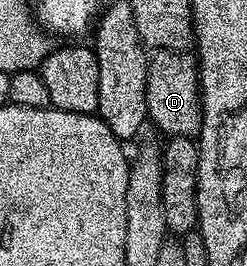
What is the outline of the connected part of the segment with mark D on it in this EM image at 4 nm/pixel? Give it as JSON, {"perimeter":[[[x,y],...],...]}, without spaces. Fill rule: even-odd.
{"perimeter":[[[158,51],[149,55],[147,69],[147,109],[148,118],[165,137],[201,134],[201,77],[197,60],[185,51]]]}

